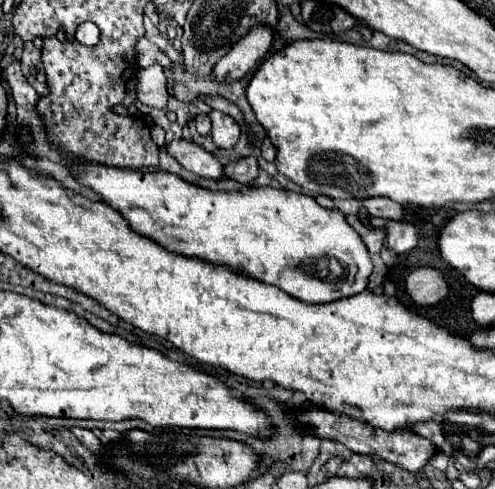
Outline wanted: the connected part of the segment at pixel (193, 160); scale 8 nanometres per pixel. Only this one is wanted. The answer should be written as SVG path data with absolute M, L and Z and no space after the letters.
M186 139L172 141L166 149L172 157L178 159L178 163L182 167L186 167L188 171L192 171L204 179L220 181L226 177L224 165L212 153L204 151L200 145L192 143L192 141L186 141Z

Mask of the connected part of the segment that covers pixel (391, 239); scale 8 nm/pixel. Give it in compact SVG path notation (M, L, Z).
M372 217L370 223L372 223L372 227L378 227L378 229L386 231L386 245L390 249L394 249L396 253L412 251L418 243L418 235L416 235L416 229L414 229L412 223L378 219L378 217Z

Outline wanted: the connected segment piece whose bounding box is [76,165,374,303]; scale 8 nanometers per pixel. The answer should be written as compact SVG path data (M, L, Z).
M90 165L88 171L76 173L76 179L78 183L98 191L104 201L130 223L134 231L158 241L162 247L182 255L200 257L210 263L228 265L244 275L276 285L300 301L330 303L362 293L368 287L368 277L374 265L364 241L346 223L342 211L322 207L316 203L314 197L272 187L244 187L232 193L210 191L166 171L142 173L134 169L116 169L102 165Z

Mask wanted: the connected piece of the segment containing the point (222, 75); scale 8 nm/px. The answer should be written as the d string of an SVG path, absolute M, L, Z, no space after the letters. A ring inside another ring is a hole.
M268 25L252 27L216 65L214 75L220 81L234 81L252 73L270 53L274 31Z

